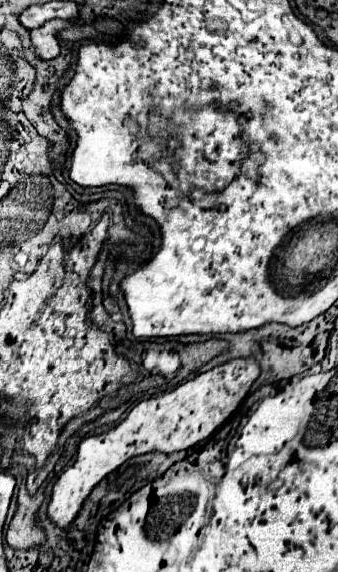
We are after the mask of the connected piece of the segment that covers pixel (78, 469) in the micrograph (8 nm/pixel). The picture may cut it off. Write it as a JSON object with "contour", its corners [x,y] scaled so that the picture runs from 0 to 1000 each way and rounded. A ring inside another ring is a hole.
{"contour":[[[749,628],[672,631],[530,673],[506,687],[405,705],[346,747],[240,771],[222,809],[175,830],[151,855],[151,872],[139,883],[139,904],[151,907],[151,914],[175,925],[198,925],[222,911],[246,876],[263,869],[275,851],[317,827],[358,816],[376,802],[447,788],[518,792],[565,785],[589,771],[612,767],[707,712],[719,694],[737,687],[749,666],[766,659],[766,649],[772,645]]]}

